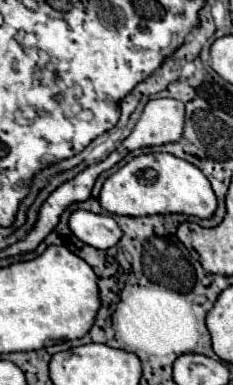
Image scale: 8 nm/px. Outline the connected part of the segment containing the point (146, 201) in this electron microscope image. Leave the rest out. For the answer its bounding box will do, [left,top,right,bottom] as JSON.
[99,153,217,219]

